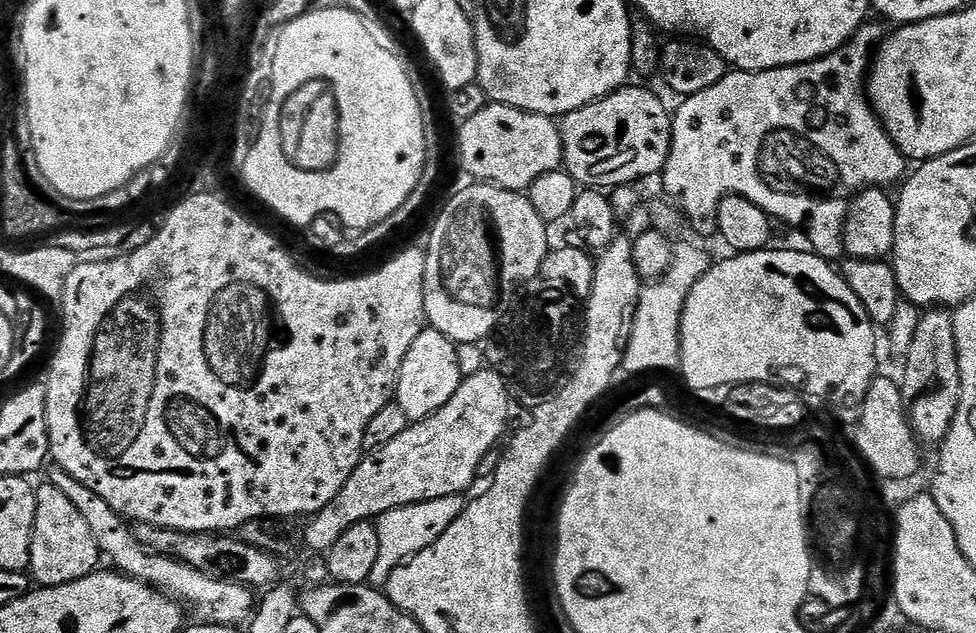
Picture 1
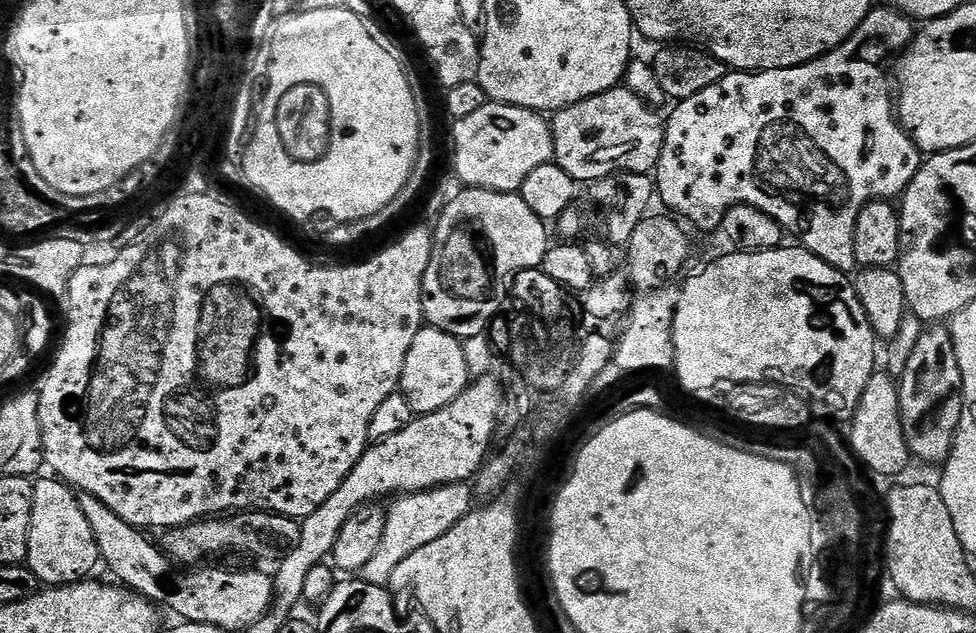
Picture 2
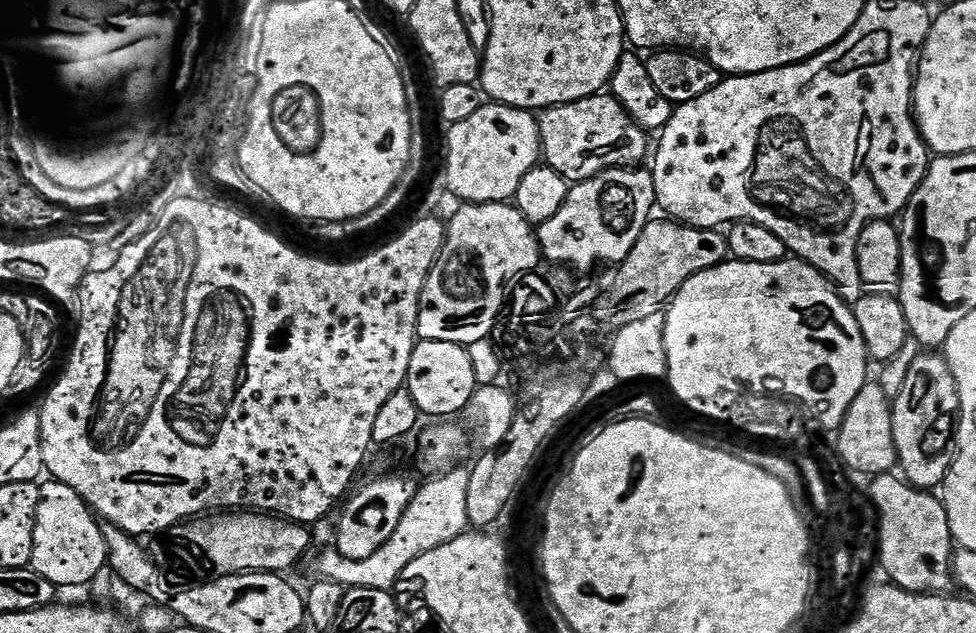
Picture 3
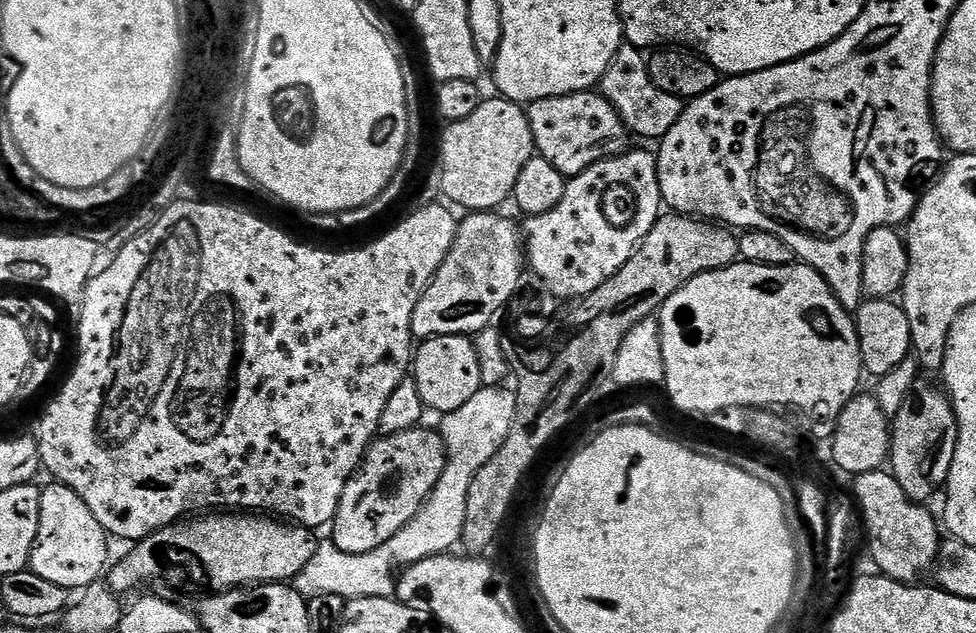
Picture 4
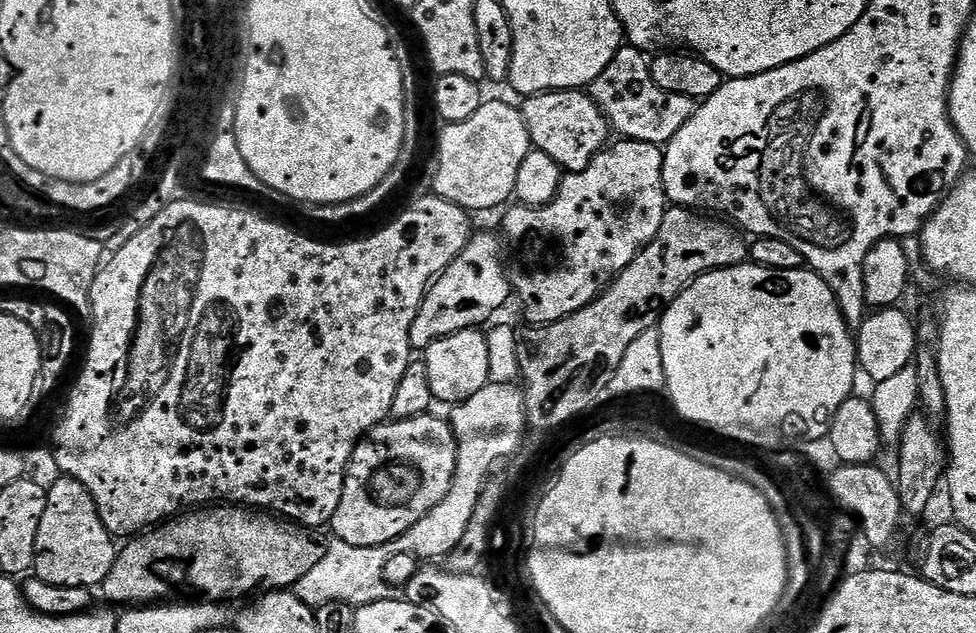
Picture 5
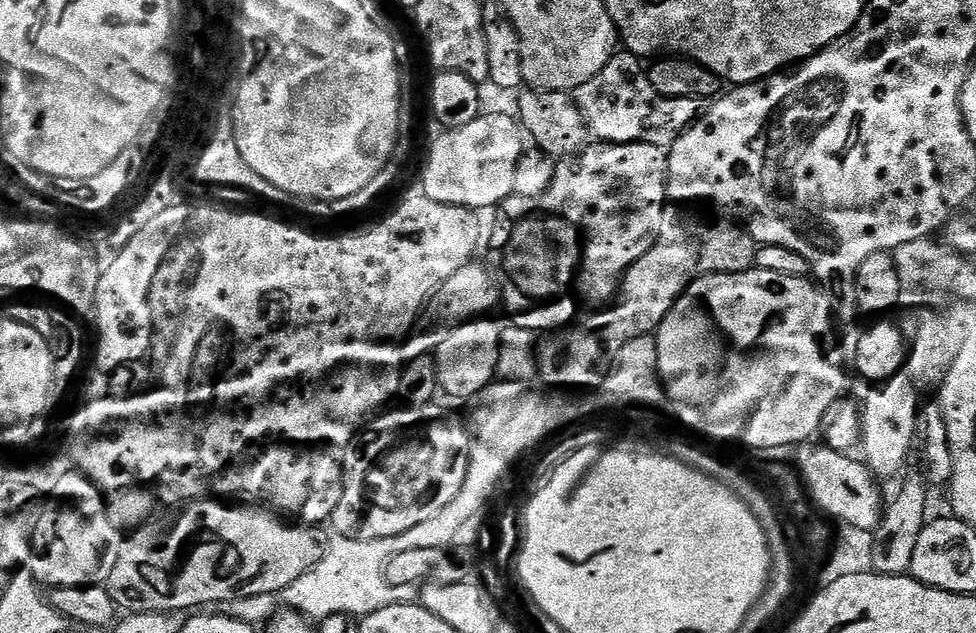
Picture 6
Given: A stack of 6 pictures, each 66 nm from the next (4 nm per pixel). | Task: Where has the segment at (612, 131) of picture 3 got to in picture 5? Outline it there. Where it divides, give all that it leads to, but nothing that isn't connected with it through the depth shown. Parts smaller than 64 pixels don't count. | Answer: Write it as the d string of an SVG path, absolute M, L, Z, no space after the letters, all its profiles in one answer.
M567 88L561 92L543 92L537 96L530 96L523 101L520 113L526 122L526 130L532 139L533 149L542 154L550 154L550 158L554 158L554 162L558 162L558 166L565 173L586 170L586 166L590 166L594 157L604 151L609 143L608 119L604 117L599 106L592 101L592 97L587 91Z

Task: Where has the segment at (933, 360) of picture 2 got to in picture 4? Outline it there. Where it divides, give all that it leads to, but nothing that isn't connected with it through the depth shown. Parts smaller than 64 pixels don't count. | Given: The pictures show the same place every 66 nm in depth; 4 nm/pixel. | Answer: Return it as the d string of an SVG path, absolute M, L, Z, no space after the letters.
M917 383L912 393L906 398L902 410L890 422L892 429L892 450L890 453L890 471L898 486L906 490L906 494L917 502L928 502L936 491L943 489L948 482L950 466L954 462L954 454L958 446L958 426L956 413L952 411L952 401L947 391L935 388L932 384Z

